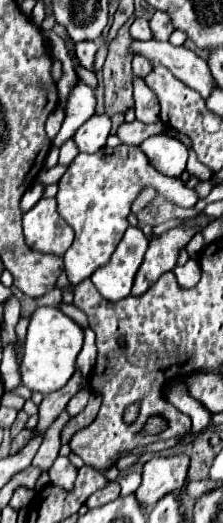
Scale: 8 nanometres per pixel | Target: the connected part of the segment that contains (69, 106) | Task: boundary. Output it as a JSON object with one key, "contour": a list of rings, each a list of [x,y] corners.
{"contour":[[[77,76],[75,86],[67,96],[67,102],[65,102],[65,108],[63,108],[65,120],[63,120],[63,126],[57,134],[57,138],[53,140],[53,146],[61,146],[69,138],[73,138],[73,134],[79,130],[79,126],[85,124],[95,114],[95,106],[97,106],[97,98],[95,98],[93,88],[89,88]]]}

